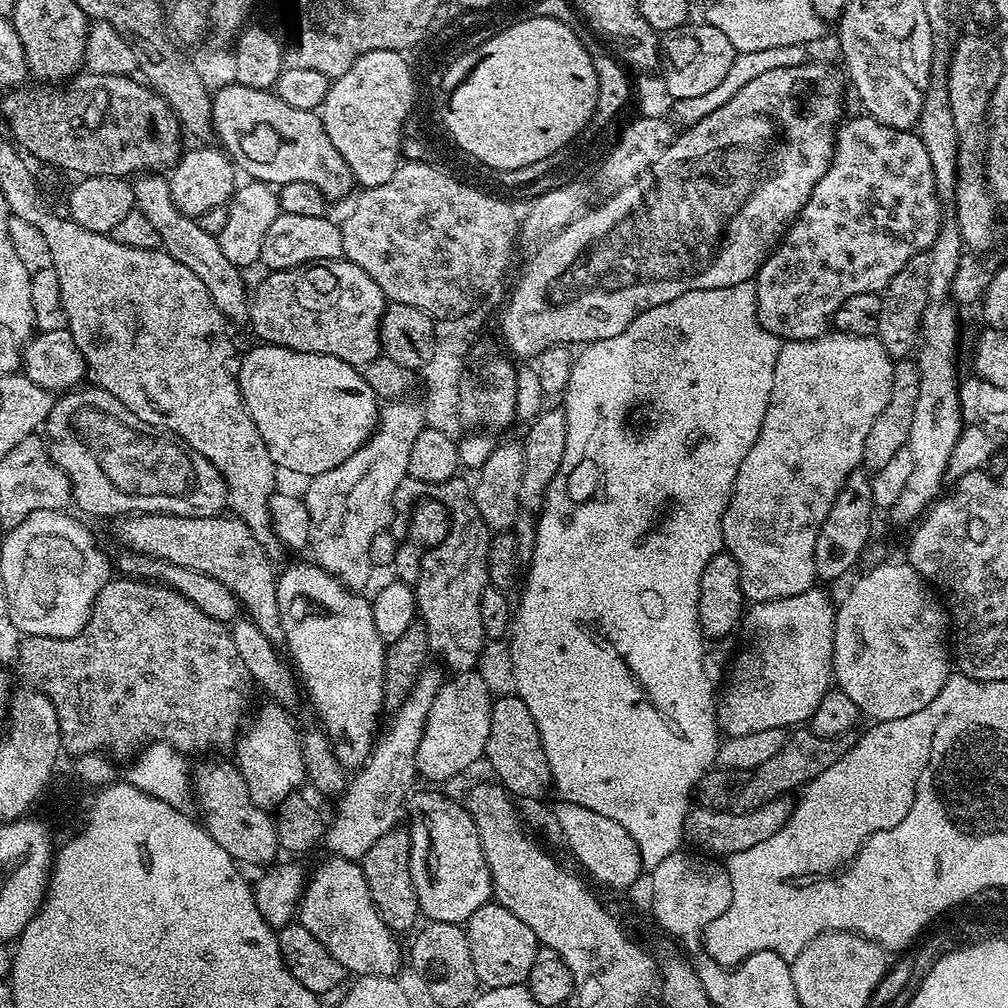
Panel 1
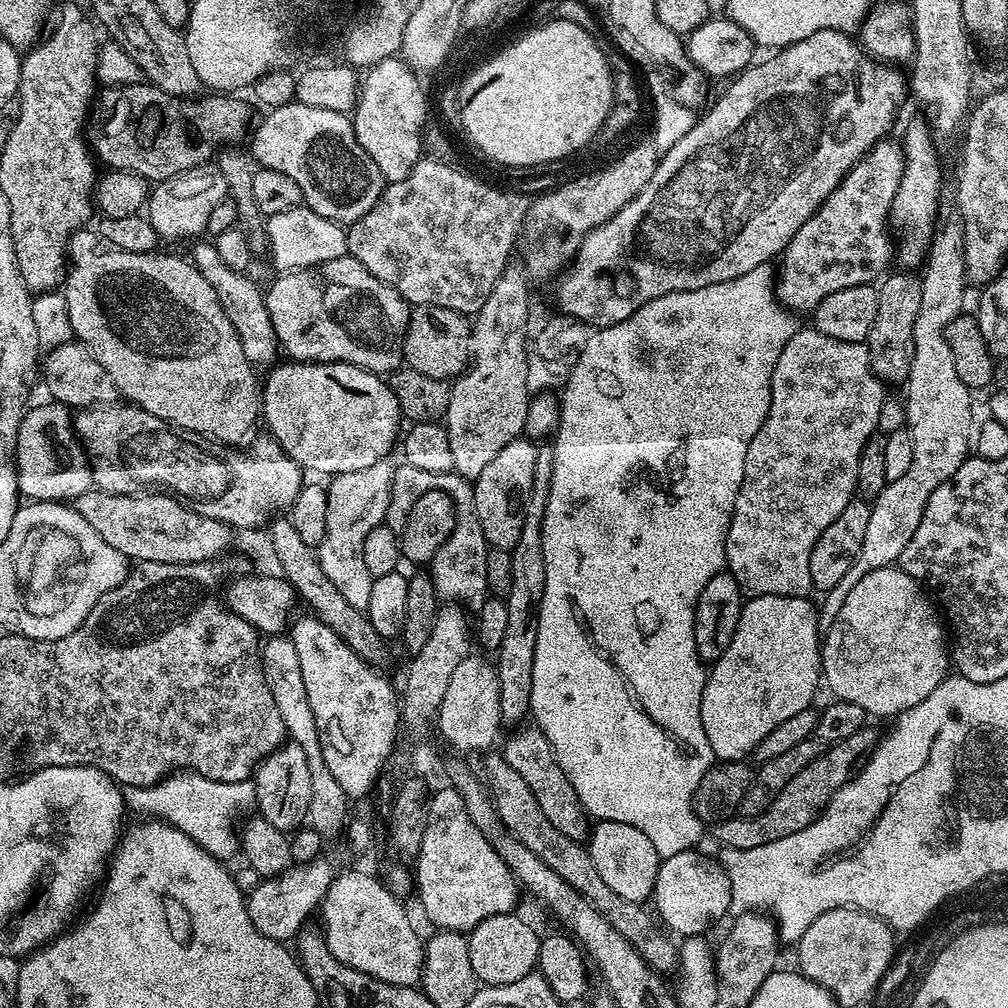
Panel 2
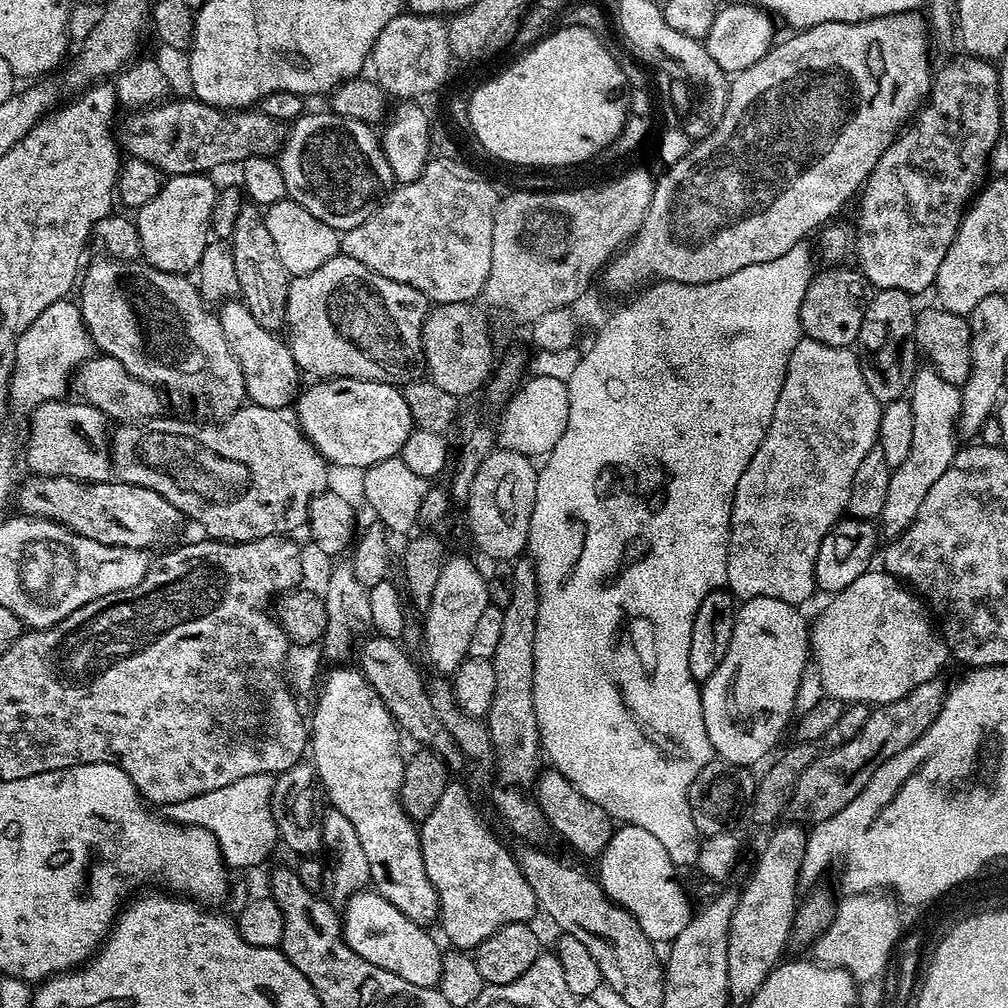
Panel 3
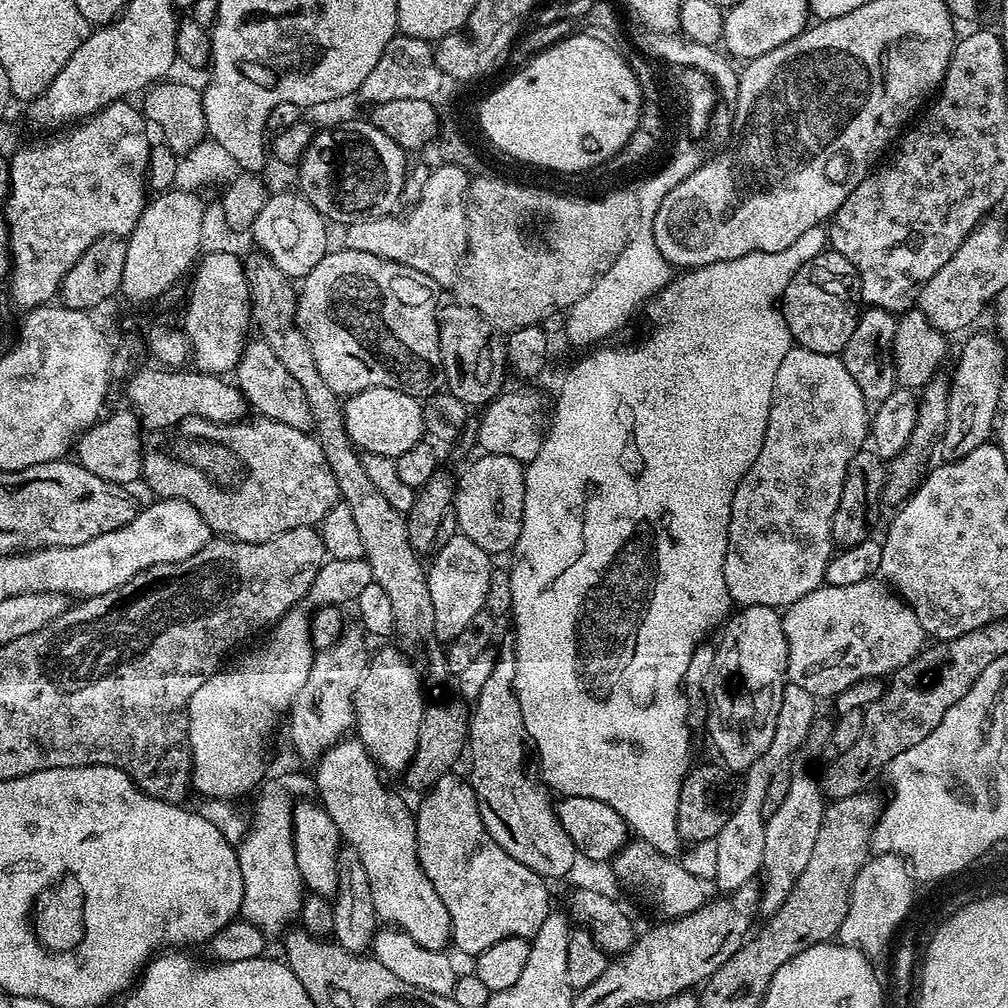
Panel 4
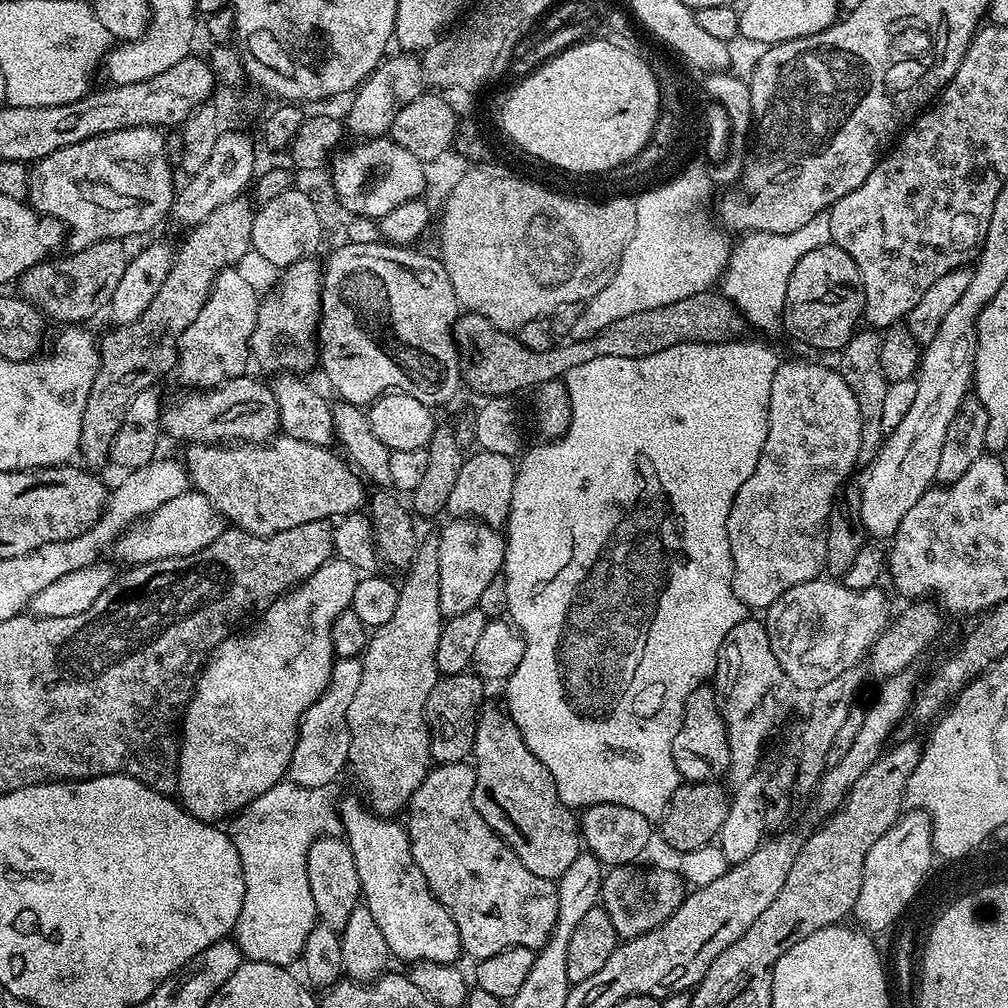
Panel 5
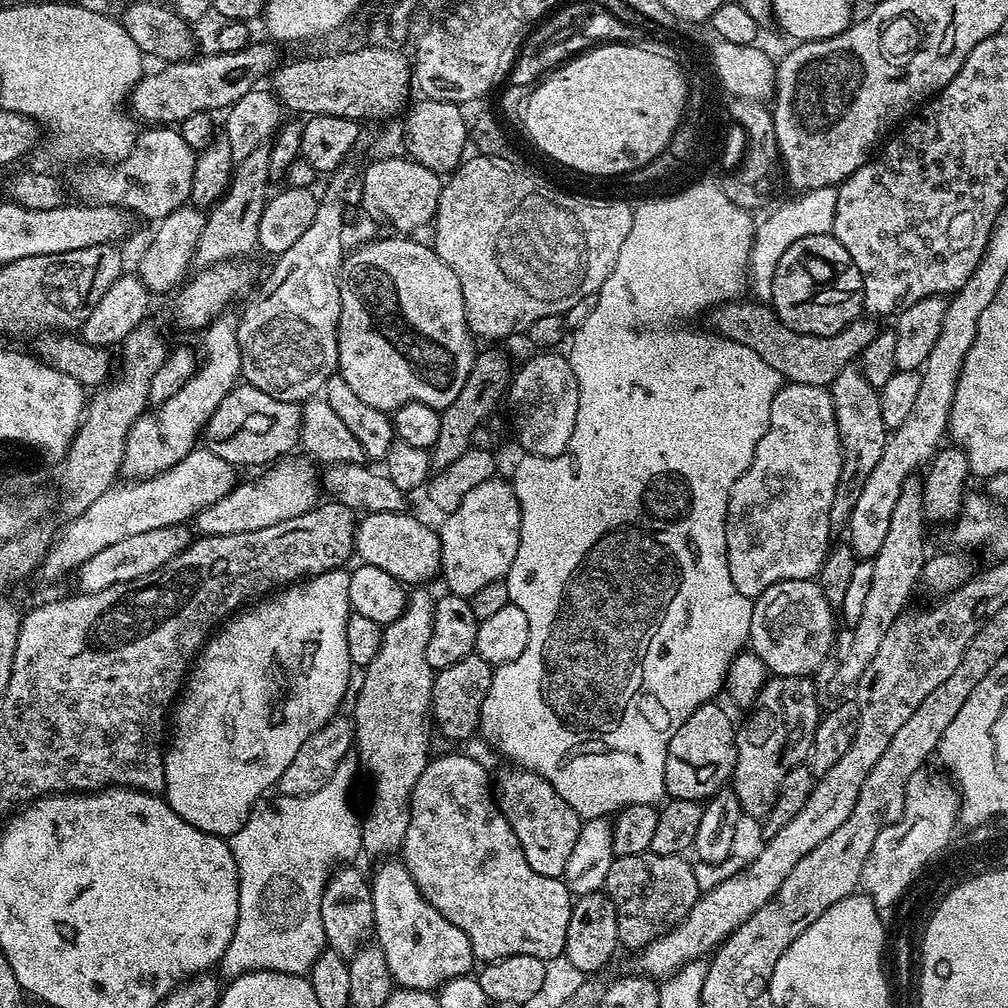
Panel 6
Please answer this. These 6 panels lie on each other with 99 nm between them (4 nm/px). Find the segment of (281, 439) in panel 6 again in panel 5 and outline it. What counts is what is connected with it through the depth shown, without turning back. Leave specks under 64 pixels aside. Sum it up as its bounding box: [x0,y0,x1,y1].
[160,374,280,444]

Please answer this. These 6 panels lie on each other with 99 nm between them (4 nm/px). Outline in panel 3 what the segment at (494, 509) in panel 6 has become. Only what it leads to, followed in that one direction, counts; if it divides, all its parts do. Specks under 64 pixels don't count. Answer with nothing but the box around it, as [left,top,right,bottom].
[422,556,489,674]

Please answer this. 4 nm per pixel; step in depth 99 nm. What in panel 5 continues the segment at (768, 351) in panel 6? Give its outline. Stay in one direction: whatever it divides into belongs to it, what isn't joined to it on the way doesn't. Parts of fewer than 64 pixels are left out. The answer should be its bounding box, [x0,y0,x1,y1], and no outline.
[452,290,746,398]

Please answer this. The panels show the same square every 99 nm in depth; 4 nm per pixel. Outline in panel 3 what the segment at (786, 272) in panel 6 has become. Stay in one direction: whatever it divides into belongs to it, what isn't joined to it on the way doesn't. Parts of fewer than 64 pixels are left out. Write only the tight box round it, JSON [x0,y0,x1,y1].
[798,266,866,348]

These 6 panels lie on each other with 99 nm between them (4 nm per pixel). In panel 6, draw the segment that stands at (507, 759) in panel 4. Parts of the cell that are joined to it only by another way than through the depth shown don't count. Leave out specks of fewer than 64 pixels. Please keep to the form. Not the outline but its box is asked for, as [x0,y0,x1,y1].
[494,766,580,877]

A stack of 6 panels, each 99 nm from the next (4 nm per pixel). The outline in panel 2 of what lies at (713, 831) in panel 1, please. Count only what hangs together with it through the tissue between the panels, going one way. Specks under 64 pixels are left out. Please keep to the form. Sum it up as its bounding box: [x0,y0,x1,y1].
[715,726,878,850]

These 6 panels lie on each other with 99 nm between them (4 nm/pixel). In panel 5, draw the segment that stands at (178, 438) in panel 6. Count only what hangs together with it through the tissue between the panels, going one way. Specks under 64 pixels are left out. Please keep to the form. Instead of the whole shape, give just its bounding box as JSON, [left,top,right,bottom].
[178,267,261,390]

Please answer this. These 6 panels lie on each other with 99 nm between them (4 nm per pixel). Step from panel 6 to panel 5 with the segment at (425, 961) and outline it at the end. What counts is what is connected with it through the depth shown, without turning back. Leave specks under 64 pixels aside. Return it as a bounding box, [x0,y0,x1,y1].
[339,795,462,964]

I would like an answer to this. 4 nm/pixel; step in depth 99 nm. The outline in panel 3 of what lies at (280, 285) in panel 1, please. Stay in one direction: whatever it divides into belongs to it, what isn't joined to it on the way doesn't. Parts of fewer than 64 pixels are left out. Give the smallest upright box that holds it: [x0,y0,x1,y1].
[285,254,430,386]

